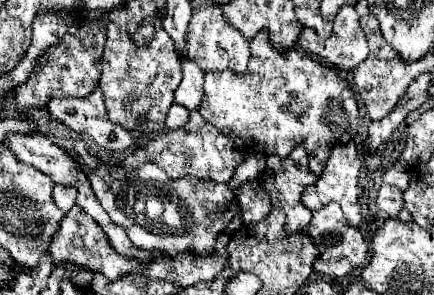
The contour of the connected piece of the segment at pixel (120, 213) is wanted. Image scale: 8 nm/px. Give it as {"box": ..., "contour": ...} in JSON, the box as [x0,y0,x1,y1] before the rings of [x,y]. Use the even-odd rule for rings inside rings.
{"box":[78,163,238,257],"contour":[[[144,163],[144,167],[132,171],[126,171],[124,167],[90,169],[84,165],[78,165],[78,169],[88,177],[104,211],[126,231],[136,247],[160,251],[168,257],[176,257],[180,253],[212,255],[216,249],[216,237],[226,229],[238,211],[236,195],[224,183],[196,177],[174,181],[154,163]]]}

